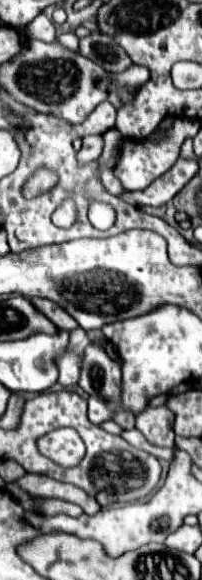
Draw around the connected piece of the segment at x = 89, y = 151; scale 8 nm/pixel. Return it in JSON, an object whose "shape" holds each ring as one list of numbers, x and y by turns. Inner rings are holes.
{"shape":[[86,135,86,137,82,139,82,149,78,151,78,159,80,159,82,163,86,163,86,161,94,161,94,159,100,157,102,147,104,147,104,139,102,139,102,137]]}

